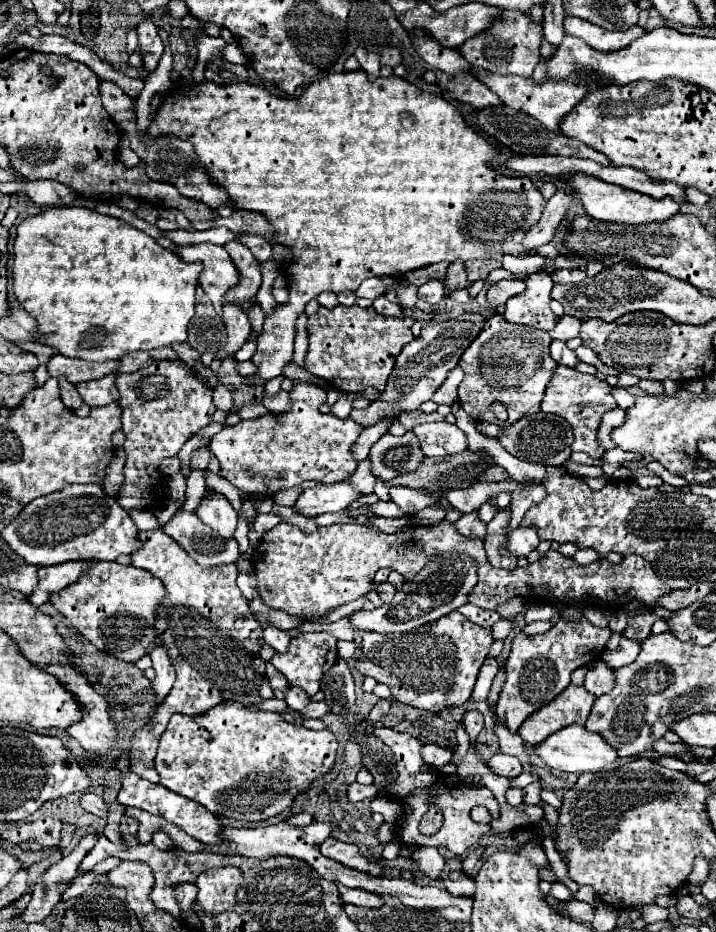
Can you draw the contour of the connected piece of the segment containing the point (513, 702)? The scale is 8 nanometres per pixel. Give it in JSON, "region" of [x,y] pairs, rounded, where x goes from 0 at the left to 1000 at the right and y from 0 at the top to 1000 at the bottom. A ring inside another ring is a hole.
{"region":[[[784,662],[764,679],[756,681],[725,679],[714,690],[714,701],[708,707],[708,731],[694,754],[694,771],[719,786],[742,765],[772,752],[795,735],[795,724],[806,716],[817,716],[837,707],[851,683],[851,673],[831,673],[817,662]]]}

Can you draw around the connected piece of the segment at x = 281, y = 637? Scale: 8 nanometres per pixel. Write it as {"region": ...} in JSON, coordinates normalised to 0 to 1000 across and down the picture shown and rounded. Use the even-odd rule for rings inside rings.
{"region":[[[373,671],[367,675],[367,683],[370,683],[370,690],[378,692],[387,701],[401,701],[401,692],[404,692],[404,683],[398,677],[381,673],[381,671]]]}

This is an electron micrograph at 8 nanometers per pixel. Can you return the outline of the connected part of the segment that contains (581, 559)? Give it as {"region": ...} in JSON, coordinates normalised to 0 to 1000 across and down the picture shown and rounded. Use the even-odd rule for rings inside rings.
{"region":[[[809,589],[803,595],[800,595],[800,602],[806,606],[823,606],[828,602],[834,602],[834,593],[828,593],[825,589]]]}

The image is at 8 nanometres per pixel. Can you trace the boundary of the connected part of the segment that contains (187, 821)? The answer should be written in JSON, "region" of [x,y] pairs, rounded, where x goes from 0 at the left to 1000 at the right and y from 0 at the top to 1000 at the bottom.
{"region":[[[175,829],[169,834],[169,847],[166,847],[166,853],[163,853],[166,862],[175,864],[175,866],[189,866],[189,868],[200,868],[211,874],[219,874],[219,877],[228,877],[230,881],[253,887],[261,896],[267,896],[270,900],[281,902],[281,905],[292,905],[292,907],[300,907],[306,905],[306,892],[311,889],[306,885],[306,879],[292,872],[284,864],[267,859],[267,857],[258,857],[242,849],[233,849],[228,842],[222,840],[211,840],[205,836],[197,836],[194,832],[189,829]]]}

